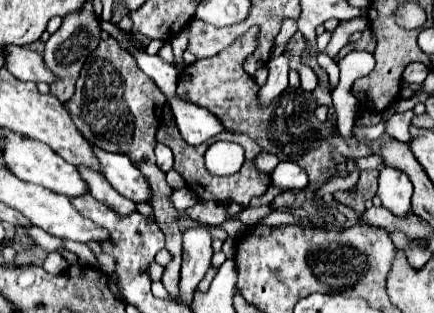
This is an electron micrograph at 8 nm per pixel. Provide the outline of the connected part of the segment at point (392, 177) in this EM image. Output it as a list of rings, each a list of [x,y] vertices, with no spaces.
[[[383,163],[379,173],[377,197],[383,201],[383,207],[387,207],[394,216],[405,219],[412,210],[413,185],[407,177],[399,177],[399,175],[405,175],[405,173]]]

